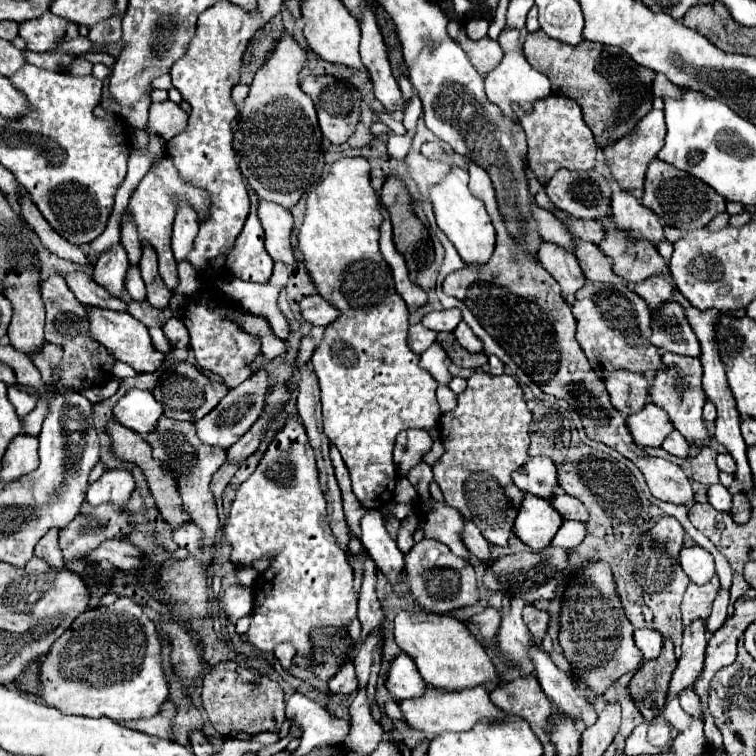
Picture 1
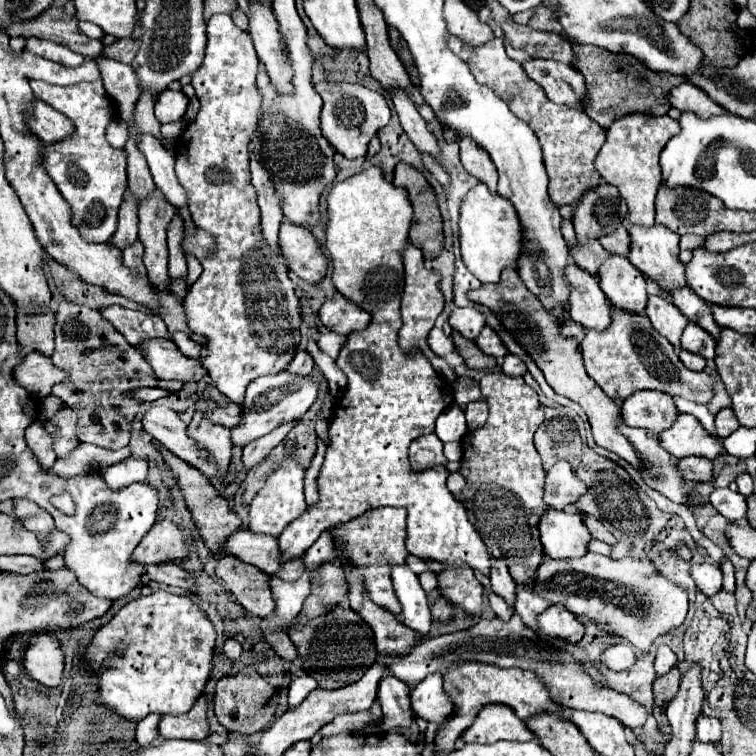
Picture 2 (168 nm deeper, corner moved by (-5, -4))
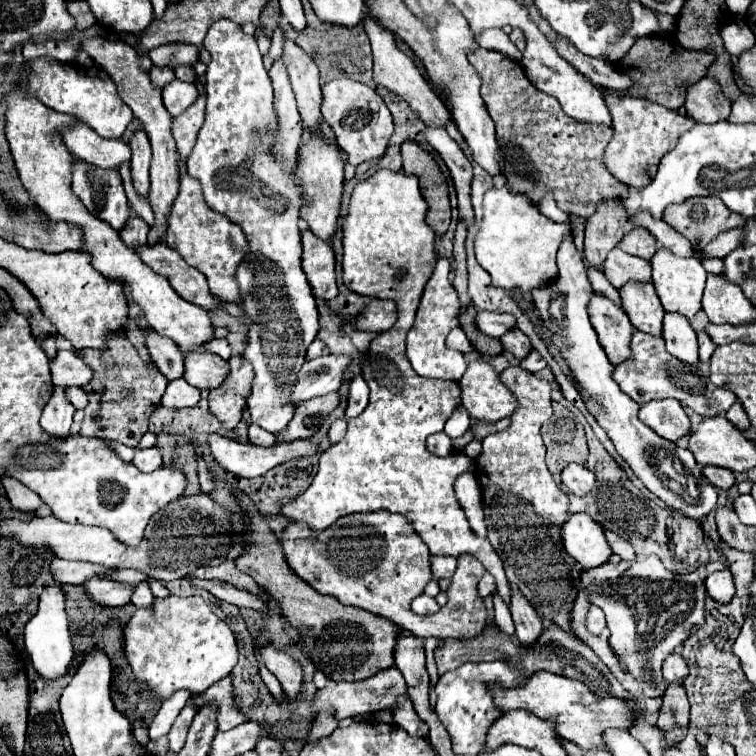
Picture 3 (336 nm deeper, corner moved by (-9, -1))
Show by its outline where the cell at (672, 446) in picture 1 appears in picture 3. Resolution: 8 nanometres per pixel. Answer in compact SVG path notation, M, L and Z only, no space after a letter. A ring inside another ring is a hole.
M707 465L707 467L703 467L703 475L709 479L711 485L715 485L717 489L723 489L723 491L727 491L729 487L735 485L735 475L729 469Z

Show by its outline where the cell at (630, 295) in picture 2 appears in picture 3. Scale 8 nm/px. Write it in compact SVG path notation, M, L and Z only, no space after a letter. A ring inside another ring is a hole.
M627 283L619 289L623 299L623 309L629 315L633 327L643 333L661 337L663 333L663 305L653 289L653 283Z

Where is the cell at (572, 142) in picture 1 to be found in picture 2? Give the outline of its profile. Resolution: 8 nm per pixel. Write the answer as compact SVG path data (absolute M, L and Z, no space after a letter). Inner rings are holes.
M449 36L449 46L461 60L469 64L477 82L489 86L501 100L505 100L511 112L527 122L539 138L543 162L549 174L549 198L553 204L575 204L585 190L595 188L601 182L601 176L595 168L595 156L605 142L605 130L593 122L585 110L563 108L561 104L547 100L543 88L539 88L539 84L535 84L517 62L507 58L503 38L493 38L481 46L469 46L459 36Z

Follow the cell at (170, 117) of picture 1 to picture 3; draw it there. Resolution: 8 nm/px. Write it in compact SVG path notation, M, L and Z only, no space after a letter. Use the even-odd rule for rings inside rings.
M173 79L171 83L167 83L163 87L163 103L173 117L181 115L187 107L191 107L195 103L197 95L199 95L197 87L193 83L181 81L181 79Z

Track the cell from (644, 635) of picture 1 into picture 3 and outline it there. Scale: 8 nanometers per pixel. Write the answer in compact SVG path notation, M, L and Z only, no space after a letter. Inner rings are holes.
M673 653L663 663L663 677L669 683L681 683L687 677L687 663L679 653Z

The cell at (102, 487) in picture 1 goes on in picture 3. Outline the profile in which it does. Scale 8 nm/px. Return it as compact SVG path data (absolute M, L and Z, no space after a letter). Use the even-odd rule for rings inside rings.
M151 447L151 449L137 449L135 453L135 459L133 459L133 465L145 473L149 471L155 471L163 465L163 455L161 455L161 449L159 447Z

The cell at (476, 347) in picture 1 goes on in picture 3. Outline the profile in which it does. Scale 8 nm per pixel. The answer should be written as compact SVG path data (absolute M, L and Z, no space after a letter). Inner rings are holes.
M511 329L509 333L505 333L501 337L501 343L503 343L505 351L511 351L519 361L525 359L529 355L529 351L531 351L529 337L523 331L519 331L519 329Z

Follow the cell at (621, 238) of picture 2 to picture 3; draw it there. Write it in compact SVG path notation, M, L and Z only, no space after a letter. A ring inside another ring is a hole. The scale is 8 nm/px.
M635 227L631 233L627 233L627 235L621 239L619 249L623 249L623 251L629 253L629 255L641 257L641 259L651 259L651 257L655 255L657 241L655 241L655 237L653 237L647 229Z

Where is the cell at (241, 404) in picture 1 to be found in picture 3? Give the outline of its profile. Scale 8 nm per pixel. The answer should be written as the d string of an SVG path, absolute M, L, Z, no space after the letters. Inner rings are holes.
M327 355L305 361L297 375L297 385L291 387L293 401L307 401L317 395L333 393L343 383L343 373L351 365L351 357L347 355Z

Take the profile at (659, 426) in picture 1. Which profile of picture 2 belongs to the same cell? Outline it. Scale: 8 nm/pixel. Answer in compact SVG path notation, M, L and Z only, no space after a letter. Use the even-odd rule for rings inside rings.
M679 414L675 424L667 428L667 432L657 434L657 440L675 458L685 458L695 454L713 460L723 450L717 438L709 436L703 430L703 426L689 414Z

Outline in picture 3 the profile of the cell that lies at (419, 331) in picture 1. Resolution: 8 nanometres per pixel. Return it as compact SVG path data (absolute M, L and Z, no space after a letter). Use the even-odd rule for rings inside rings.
M453 327L453 329L451 329L451 333L447 335L447 347L449 347L449 349L457 349L457 351L461 351L461 353L471 353L471 351L475 351L473 345L471 345L471 341L467 339L467 335L463 333L461 327Z

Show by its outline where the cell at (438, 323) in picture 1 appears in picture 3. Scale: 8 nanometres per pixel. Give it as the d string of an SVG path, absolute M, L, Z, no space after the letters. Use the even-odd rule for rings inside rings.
M479 311L477 317L475 317L475 323L477 323L481 333L491 335L491 337L503 337L503 333L507 333L515 327L515 317L513 315L489 313L489 311Z

